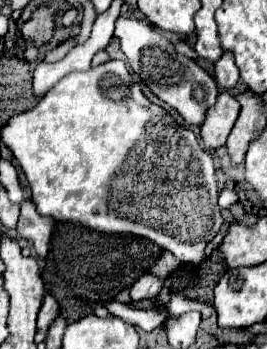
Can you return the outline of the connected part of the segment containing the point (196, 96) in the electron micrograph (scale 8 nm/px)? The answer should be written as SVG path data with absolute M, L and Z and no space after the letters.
M118 18L114 36L120 38L120 48L126 54L132 70L146 82L152 94L156 94L162 102L178 110L178 114L190 126L200 126L204 114L210 106L214 106L218 96L218 86L214 78L202 70L194 60L178 54L170 40L158 34L148 22L136 18Z

